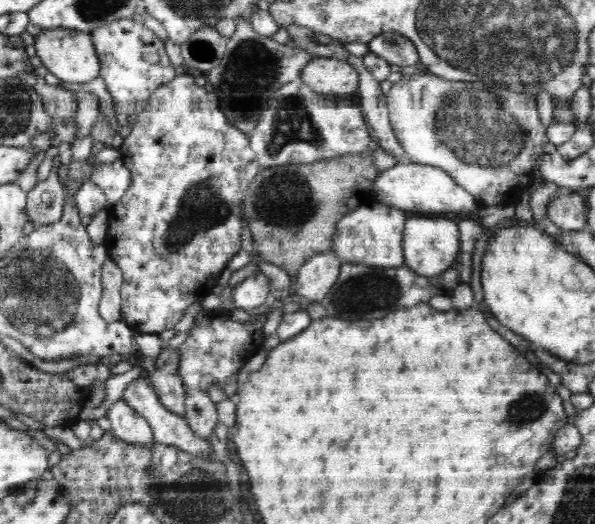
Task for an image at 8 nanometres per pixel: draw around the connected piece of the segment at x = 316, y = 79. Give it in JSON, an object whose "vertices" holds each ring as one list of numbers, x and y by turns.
{"vertices":[[314,58,301,70,302,81,317,94,352,94,359,89,355,67,334,58]]}

